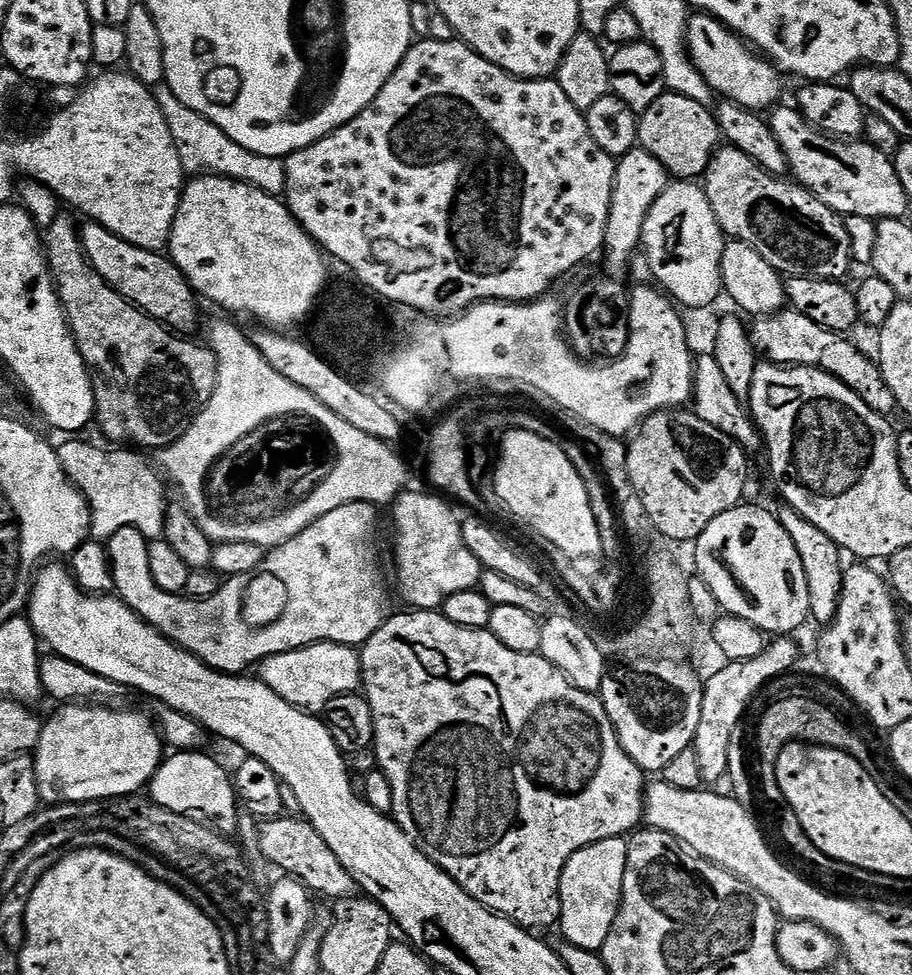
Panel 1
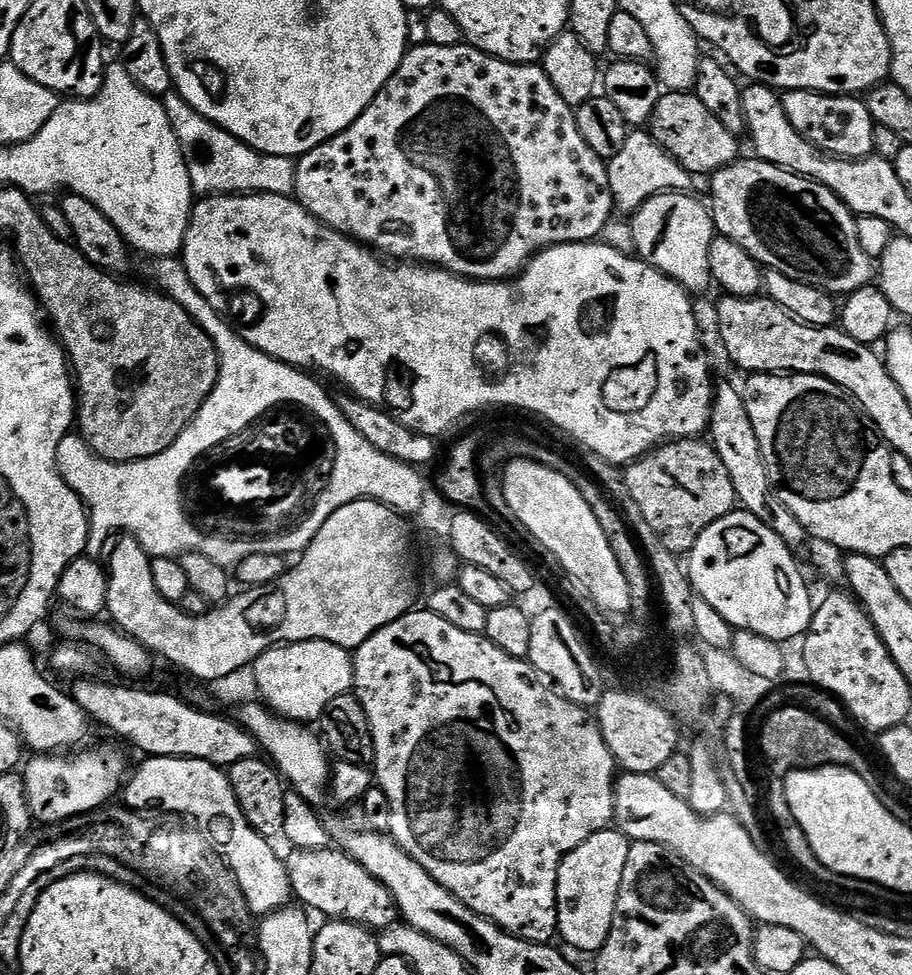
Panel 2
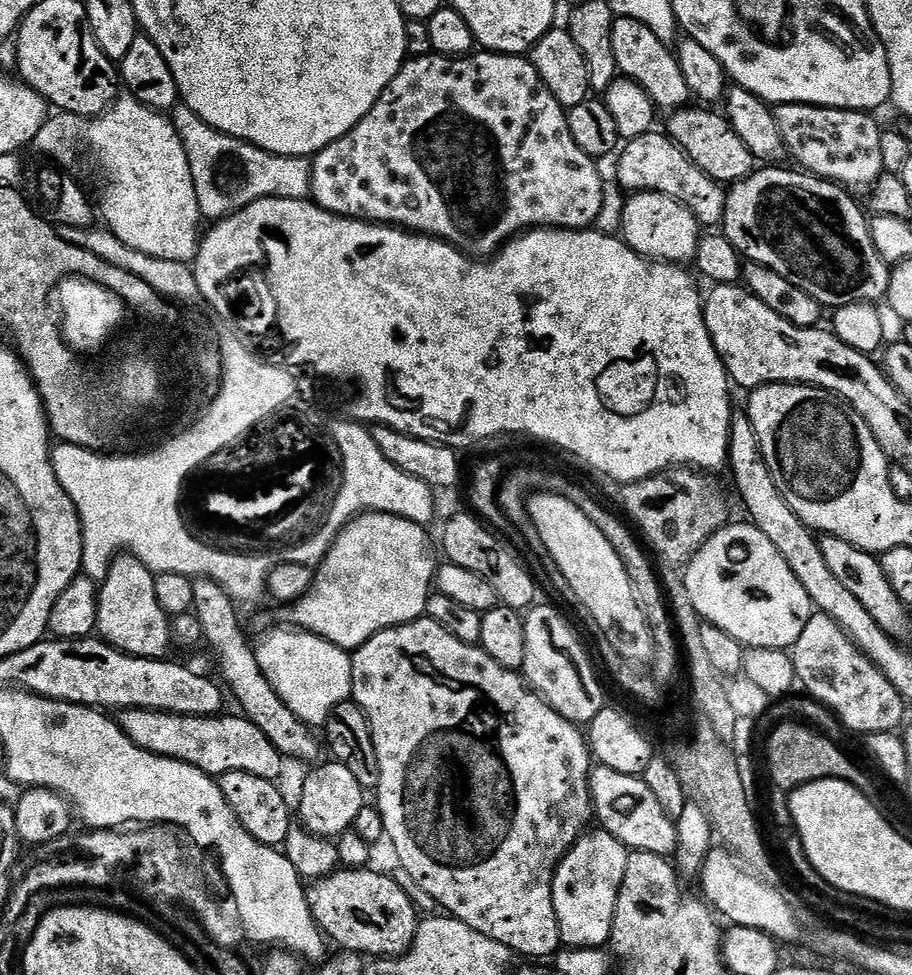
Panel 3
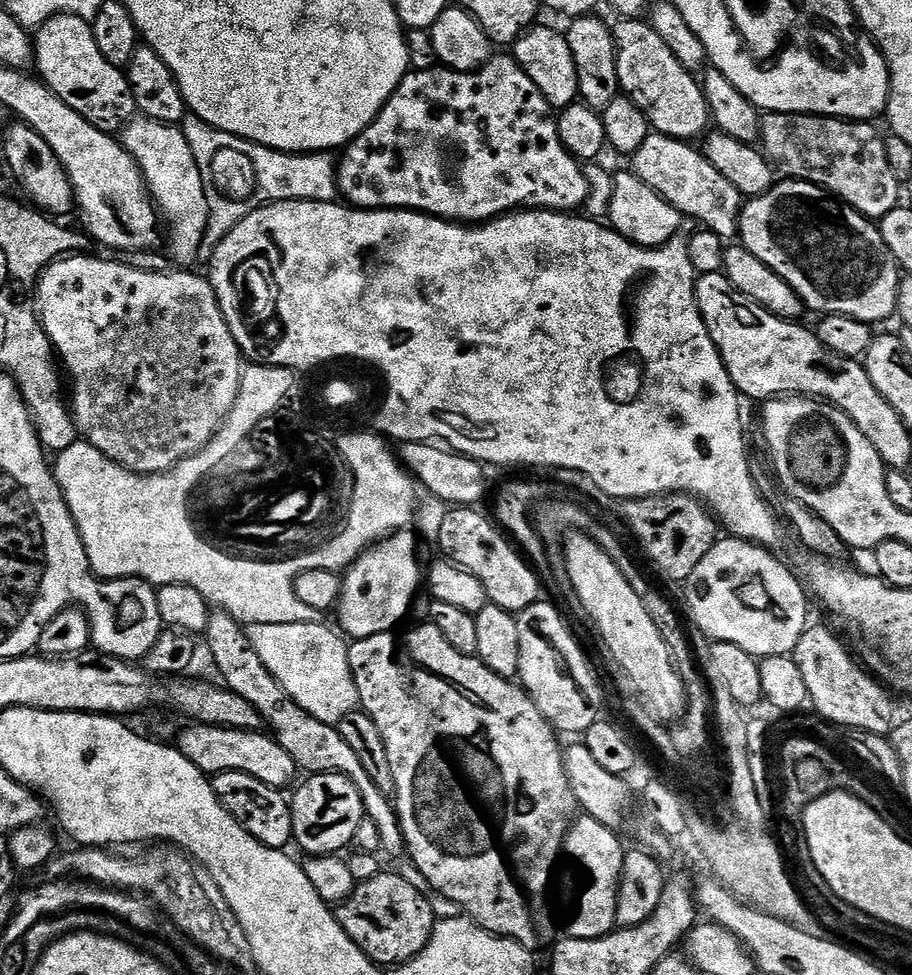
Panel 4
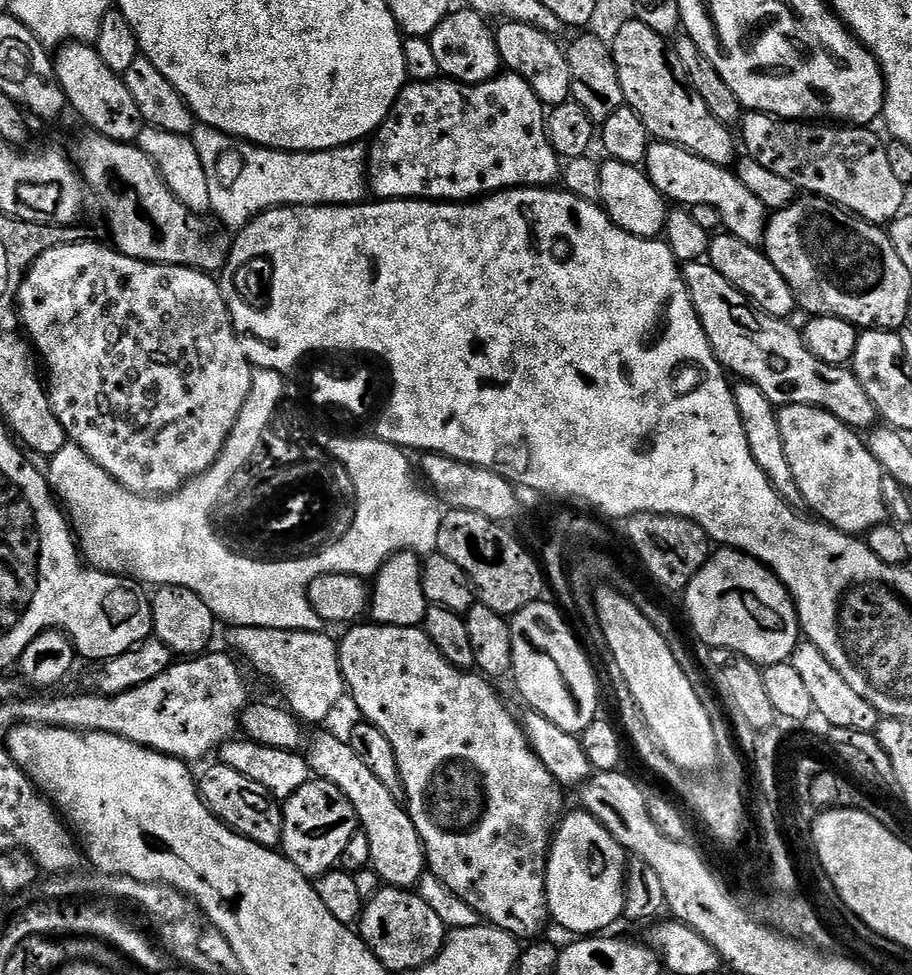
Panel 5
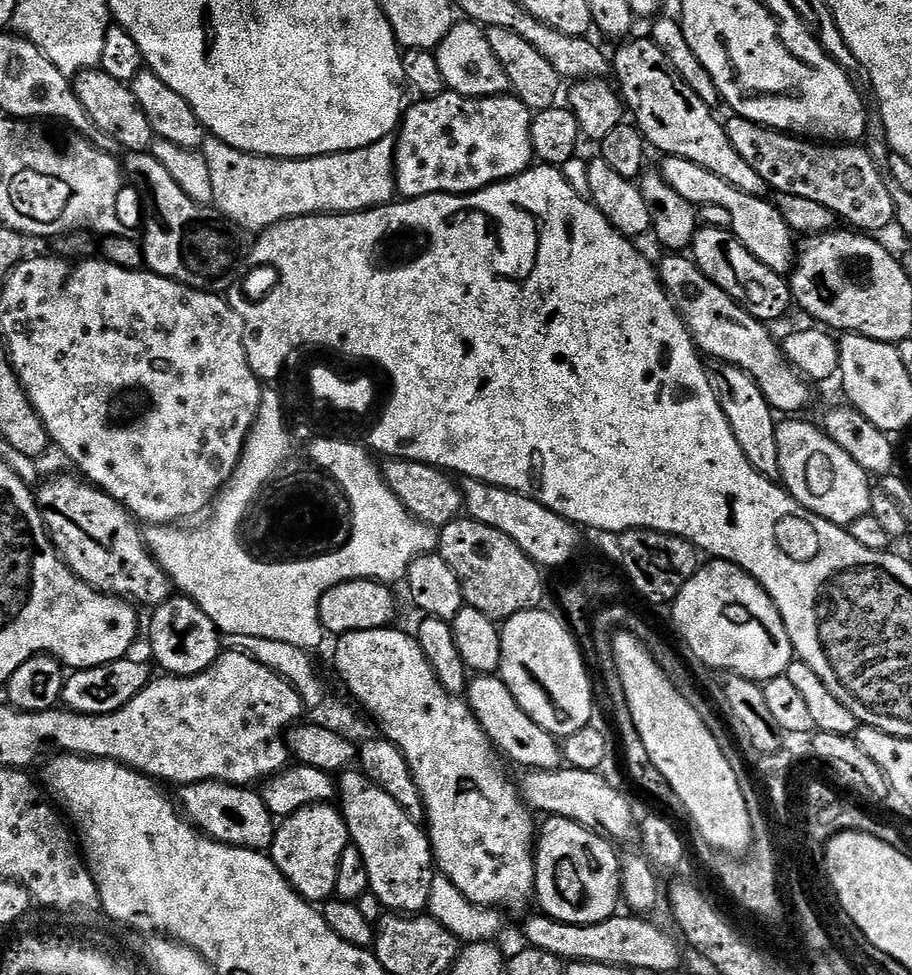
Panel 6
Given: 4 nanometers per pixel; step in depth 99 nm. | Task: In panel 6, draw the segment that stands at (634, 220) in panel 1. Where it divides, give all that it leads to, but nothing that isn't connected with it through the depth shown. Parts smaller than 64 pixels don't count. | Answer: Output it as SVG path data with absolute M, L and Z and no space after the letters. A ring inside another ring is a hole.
M664 156L661 161L658 165L660 175L667 184L674 186L674 190L678 190L678 194L682 194L682 198L686 198L686 202L697 206L722 206L731 232L740 239L742 246L746 246L746 250L750 250L750 254L754 254L754 258L758 258L758 262L770 266L779 276L787 277L791 273L794 267L794 233L782 218L779 207L773 201L771 204L771 199L746 194L730 186L726 178L718 178L718 174L706 170L706 166L698 166L698 162L690 162L681 156Z

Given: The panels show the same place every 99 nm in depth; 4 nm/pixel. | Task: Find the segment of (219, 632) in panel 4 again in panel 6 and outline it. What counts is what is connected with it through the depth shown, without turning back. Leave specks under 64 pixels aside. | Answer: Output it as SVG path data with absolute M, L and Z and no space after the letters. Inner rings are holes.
M345 770L338 776L338 800L342 805L351 843L362 850L370 874L370 890L392 914L420 914L428 907L431 884L438 875L427 831L360 770Z

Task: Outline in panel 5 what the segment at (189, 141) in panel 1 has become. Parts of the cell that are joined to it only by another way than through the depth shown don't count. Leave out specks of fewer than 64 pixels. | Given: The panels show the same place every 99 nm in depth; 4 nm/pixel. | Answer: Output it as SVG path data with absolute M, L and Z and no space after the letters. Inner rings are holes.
M197 123L190 139L194 150L198 150L198 158L202 158L202 170L206 170L206 182L210 185L211 215L225 229L244 228L272 208L319 208L359 204L370 192L368 148L360 142L331 148L325 152L277 152L275 148L261 148L259 144L237 140L234 136L214 130L209 124L201 123Z

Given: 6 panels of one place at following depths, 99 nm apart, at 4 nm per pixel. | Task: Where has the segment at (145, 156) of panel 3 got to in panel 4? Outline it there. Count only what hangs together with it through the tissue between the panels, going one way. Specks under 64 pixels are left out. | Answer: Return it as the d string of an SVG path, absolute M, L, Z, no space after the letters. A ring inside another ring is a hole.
M137 115L128 121L122 129L122 143L124 149L134 158L134 162L140 167L144 181L148 187L148 193L158 209L159 215L168 219L172 227L172 254L171 259L177 260L177 265L192 266L199 254L200 248L205 247L204 235L208 229L208 203L206 202L206 190L202 186L202 174L198 170L198 162L194 162L194 154L190 151L190 142L186 142L183 131L177 125L163 124L157 120L151 120L149 116Z

